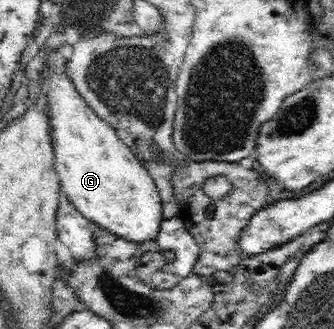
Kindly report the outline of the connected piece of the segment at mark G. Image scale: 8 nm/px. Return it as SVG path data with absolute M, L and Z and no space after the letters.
M57 50L46 58L43 79L48 90L44 96L49 105L51 140L61 191L87 220L112 234L136 243L155 239L163 220L163 201L155 181L116 135L116 130L100 119L80 96L64 72L67 59Z

